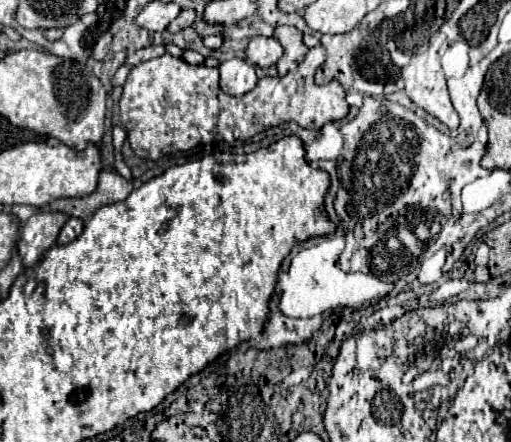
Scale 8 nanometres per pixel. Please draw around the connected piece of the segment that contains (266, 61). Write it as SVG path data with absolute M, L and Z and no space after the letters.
M254 35L254 37L250 37L246 55L254 65L264 69L264 67L274 65L282 57L282 45L278 45L278 41L274 41L274 37Z

